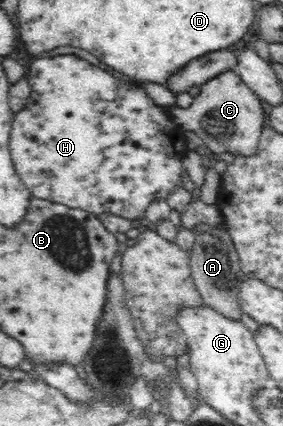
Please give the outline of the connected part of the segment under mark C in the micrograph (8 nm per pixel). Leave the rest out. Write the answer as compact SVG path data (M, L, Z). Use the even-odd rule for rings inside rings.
M234 71L219 73L200 86L201 92L194 97L188 108L177 105L166 107L168 113L184 131L194 131L204 143L203 151L219 155L230 152L235 156L252 156L258 149L259 137L264 127L264 110L260 98Z

